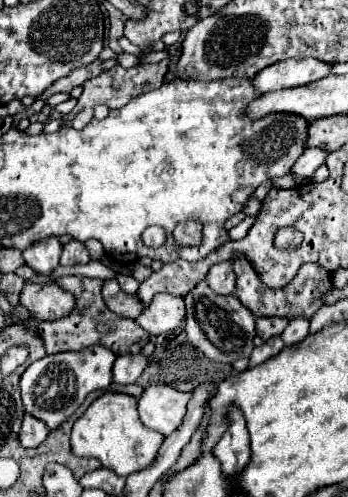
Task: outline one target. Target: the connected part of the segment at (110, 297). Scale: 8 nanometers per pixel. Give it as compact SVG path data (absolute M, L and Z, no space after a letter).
M107 279L103 285L103 299L107 303L107 307L121 315L121 317L131 317L135 319L141 311L143 311L143 303L137 295L129 295L123 289L119 289L117 279Z

